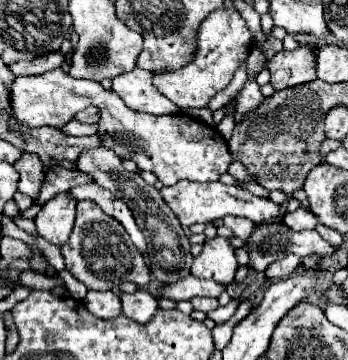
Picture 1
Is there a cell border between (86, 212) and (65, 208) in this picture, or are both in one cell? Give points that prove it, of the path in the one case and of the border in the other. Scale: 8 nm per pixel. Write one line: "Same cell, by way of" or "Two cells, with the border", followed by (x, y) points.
Two cells, with the border (61, 247), (68, 241), (68, 238), (72, 233), (75, 224), (77, 201)

